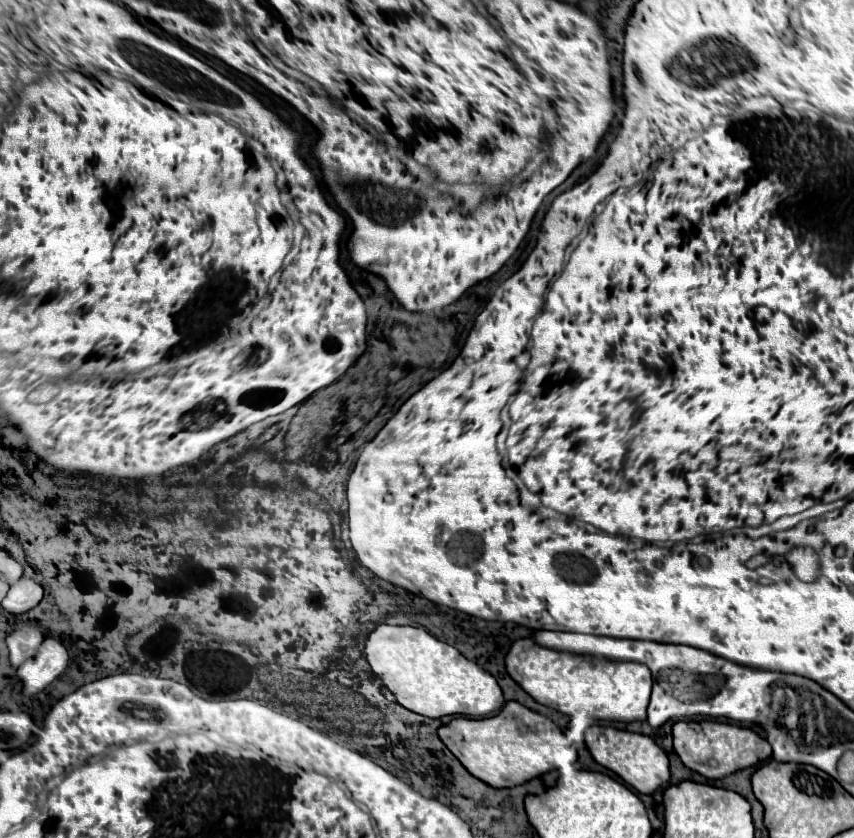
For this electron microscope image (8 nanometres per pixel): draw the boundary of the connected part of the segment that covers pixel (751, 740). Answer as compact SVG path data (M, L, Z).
M685 720L675 722L673 746L677 756L687 768L699 772L709 780L725 778L733 772L745 770L749 766L755 766L771 758L771 744L765 738L761 740L755 730L741 728L737 724L721 724L721 722L685 722Z

